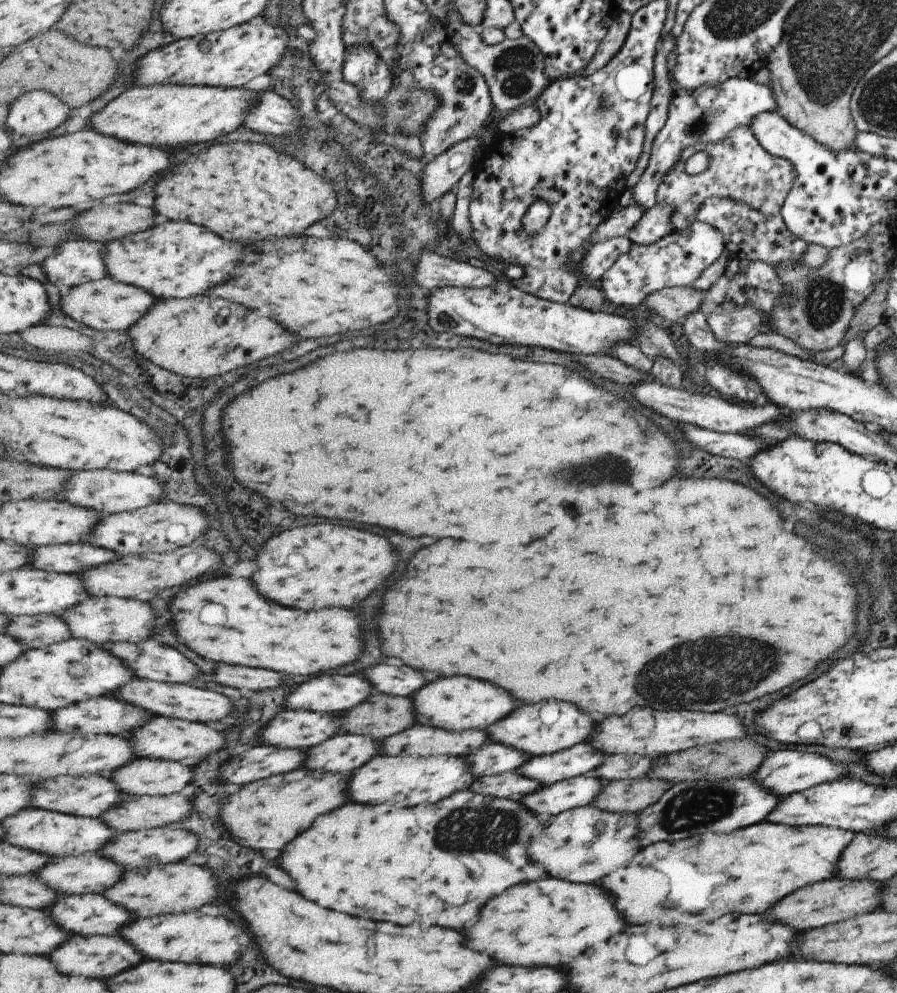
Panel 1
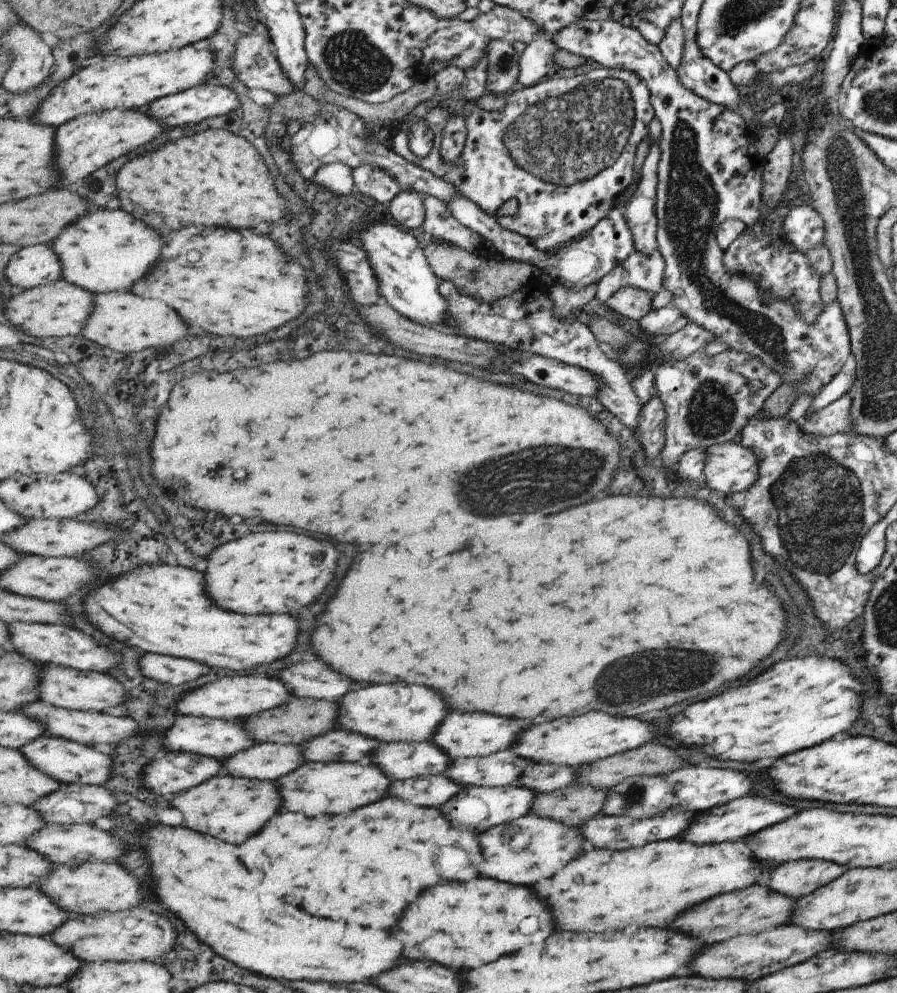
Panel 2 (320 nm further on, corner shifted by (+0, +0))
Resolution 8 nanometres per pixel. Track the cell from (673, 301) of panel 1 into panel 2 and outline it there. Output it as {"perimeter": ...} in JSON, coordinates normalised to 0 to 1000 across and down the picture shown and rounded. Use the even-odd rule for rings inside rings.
{"perimeter":[[[692,289],[677,301],[674,308],[699,320],[713,323],[727,313],[726,302],[727,294],[708,289]]]}

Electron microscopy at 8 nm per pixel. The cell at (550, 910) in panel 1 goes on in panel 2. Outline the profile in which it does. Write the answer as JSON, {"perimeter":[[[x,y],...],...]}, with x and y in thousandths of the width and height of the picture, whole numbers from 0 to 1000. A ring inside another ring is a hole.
{"perimeter":[[[534,884],[523,890],[489,890],[489,894],[472,898],[436,939],[449,949],[449,961],[456,967],[480,967],[523,977],[536,969],[554,967],[585,955],[585,939],[590,951],[610,947],[619,939],[619,933],[614,916],[599,906],[592,894]]]}

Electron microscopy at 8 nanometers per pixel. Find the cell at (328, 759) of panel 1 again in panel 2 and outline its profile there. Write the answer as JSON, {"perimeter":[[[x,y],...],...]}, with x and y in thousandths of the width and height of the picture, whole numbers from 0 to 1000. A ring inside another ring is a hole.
{"perimeter":[[[284,748],[274,756],[266,756],[246,765],[250,775],[255,780],[305,788],[341,767],[338,751],[311,750],[310,748]]]}

